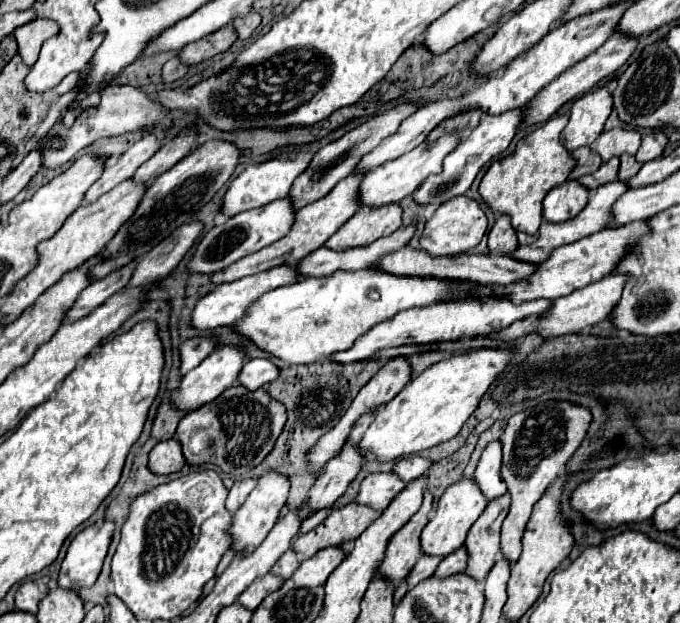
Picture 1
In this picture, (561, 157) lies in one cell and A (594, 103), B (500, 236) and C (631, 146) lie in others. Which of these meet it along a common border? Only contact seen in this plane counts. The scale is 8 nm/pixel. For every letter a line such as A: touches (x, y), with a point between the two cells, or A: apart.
A: touches (560, 135)
B: touches (509, 220)
C: apart

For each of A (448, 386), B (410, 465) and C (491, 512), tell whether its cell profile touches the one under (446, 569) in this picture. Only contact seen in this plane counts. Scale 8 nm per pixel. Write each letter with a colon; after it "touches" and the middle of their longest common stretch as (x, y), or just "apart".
A: apart
B: apart
C: touches (467, 557)

